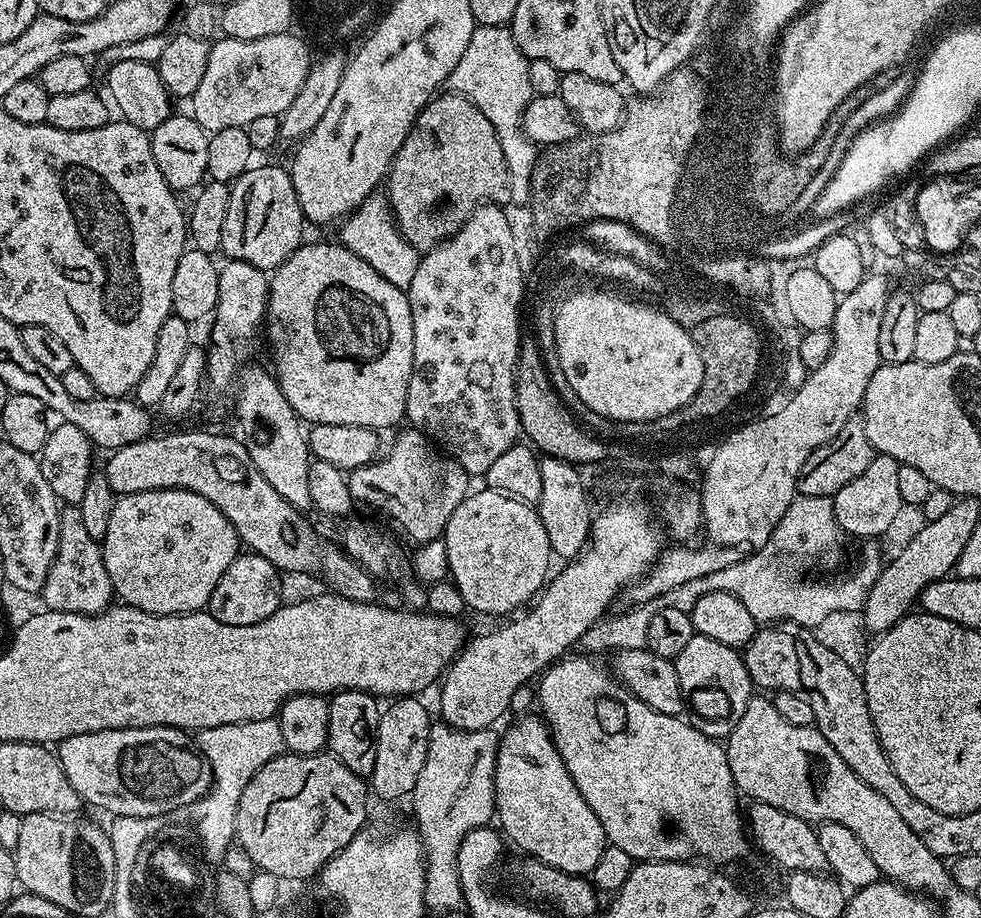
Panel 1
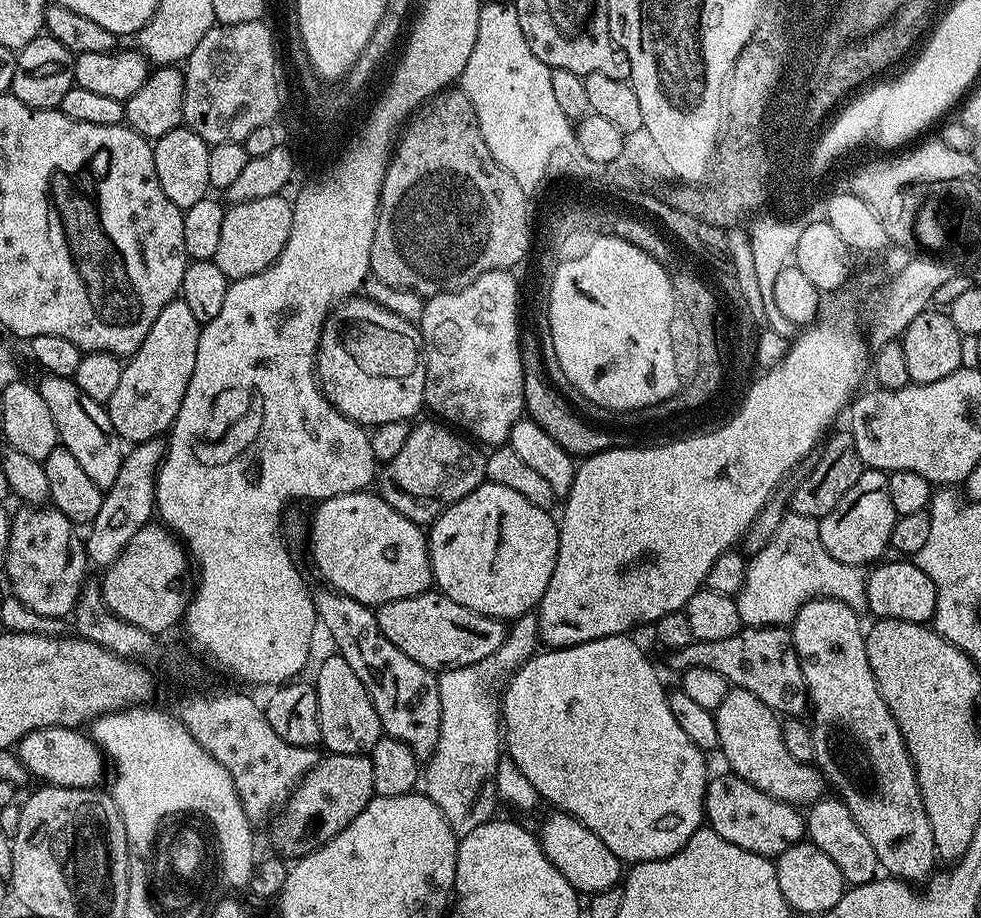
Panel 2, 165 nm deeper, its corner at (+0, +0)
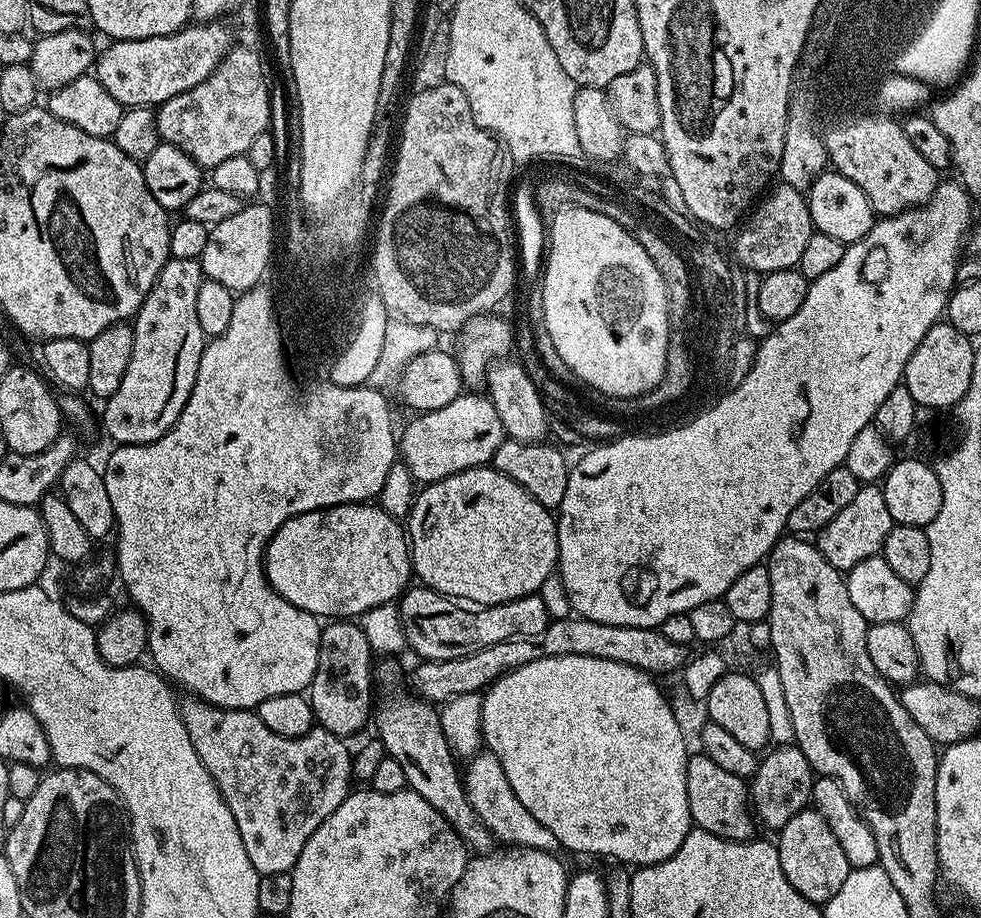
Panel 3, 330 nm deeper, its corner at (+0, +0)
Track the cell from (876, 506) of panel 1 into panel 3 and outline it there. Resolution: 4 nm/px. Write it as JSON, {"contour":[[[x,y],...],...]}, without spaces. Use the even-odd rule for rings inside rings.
{"contour":[[[865,483],[854,494],[854,499],[844,507],[834,522],[830,522],[815,537],[814,543],[820,549],[822,558],[830,562],[830,566],[847,570],[858,566],[858,562],[866,562],[866,558],[881,555],[886,534],[890,534],[893,523],[890,518],[890,509],[886,507],[883,487],[875,483]]]}

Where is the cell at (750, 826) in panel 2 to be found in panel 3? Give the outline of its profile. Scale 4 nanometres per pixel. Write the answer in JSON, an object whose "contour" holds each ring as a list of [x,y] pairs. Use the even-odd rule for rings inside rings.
{"contour":[[[689,755],[686,766],[686,802],[690,802],[693,825],[718,838],[750,840],[755,833],[752,831],[758,828],[750,803],[750,788],[745,777],[729,774],[722,770],[722,766],[714,766],[714,762],[710,762],[706,755]]]}

